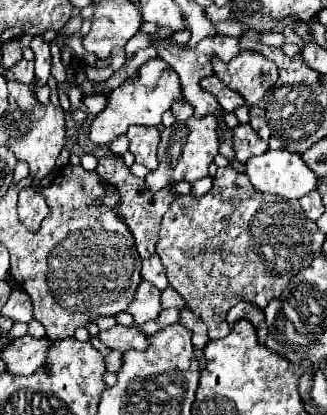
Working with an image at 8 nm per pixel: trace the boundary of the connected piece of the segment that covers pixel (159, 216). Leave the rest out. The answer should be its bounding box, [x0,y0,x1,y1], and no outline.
[97,156,177,260]

